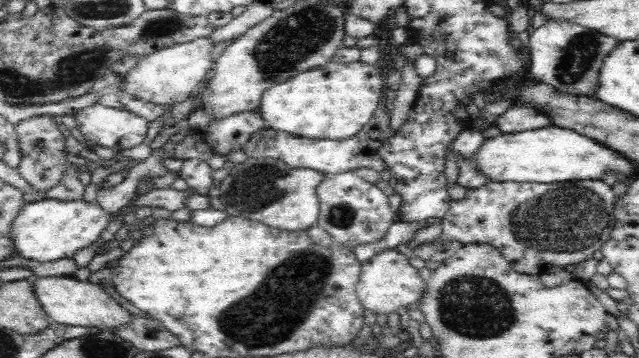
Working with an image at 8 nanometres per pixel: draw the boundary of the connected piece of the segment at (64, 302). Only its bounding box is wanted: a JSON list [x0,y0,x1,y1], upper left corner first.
[31,276,132,331]

